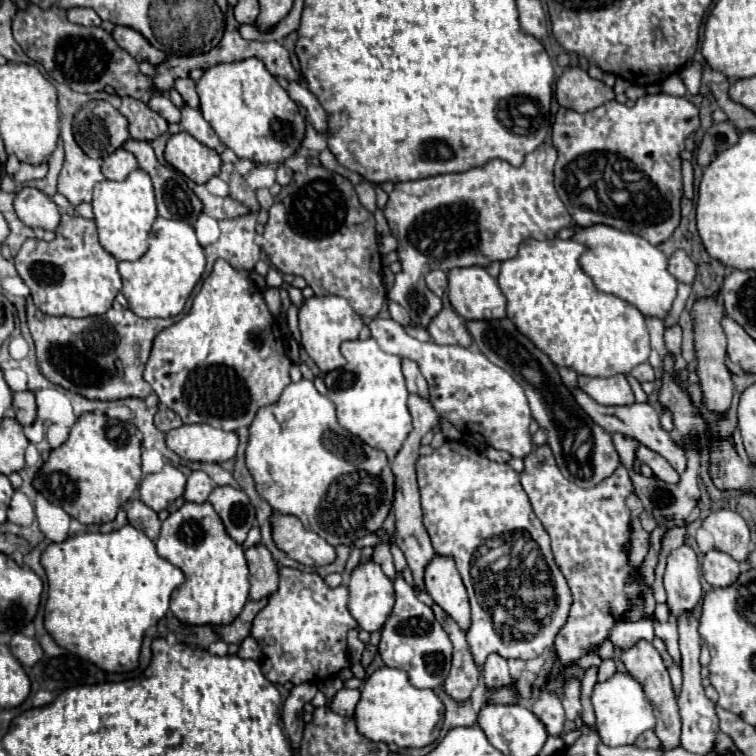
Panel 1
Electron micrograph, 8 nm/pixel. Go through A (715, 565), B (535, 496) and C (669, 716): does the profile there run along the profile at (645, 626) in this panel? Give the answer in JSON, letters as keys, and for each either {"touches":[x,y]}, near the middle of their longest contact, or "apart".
{"A":"apart","B":{"touches":[614,627]},"C":{"touches":[636,642]}}

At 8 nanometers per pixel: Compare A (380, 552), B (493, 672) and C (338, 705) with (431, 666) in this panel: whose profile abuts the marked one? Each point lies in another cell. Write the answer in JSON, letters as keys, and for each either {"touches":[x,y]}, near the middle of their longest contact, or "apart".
{"A":{"touches":[393,562]},"B":"apart","C":"apart"}

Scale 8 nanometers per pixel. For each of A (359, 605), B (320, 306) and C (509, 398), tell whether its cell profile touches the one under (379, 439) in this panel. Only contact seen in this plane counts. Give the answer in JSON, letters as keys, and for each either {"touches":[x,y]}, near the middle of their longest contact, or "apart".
{"A":"apart","B":{"touches":[342,354]},"C":{"touches":[383,349]}}

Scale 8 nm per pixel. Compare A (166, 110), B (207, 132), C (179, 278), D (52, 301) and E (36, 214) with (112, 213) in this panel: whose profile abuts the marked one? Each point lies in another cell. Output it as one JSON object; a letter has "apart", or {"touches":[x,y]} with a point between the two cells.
{"A":"apart","B":"apart","C":{"touches":[147,245]},"D":{"touches":[100,242]},"E":"apart"}

